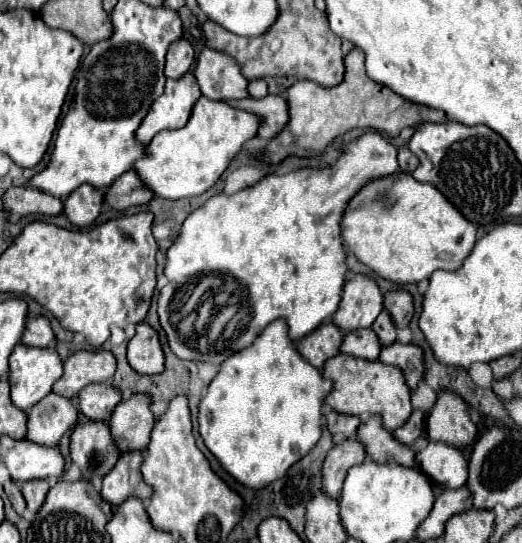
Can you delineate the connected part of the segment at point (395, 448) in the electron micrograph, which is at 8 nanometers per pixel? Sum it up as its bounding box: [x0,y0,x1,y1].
[358,415,416,467]

